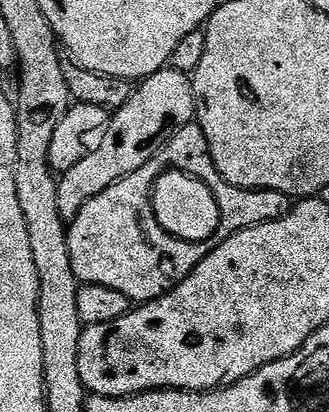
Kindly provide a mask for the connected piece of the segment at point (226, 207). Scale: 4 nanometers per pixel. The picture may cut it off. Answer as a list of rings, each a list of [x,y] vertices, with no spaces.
[[[192,123],[187,125],[184,129],[178,129],[175,132],[174,137],[167,142],[166,145],[160,149],[159,154],[154,157],[149,163],[145,163],[145,167],[141,167],[137,171],[133,171],[129,176],[122,177],[117,183],[113,183],[105,191],[101,191],[101,195],[97,195],[93,199],[89,199],[89,203],[85,203],[85,207],[81,207],[81,211],[74,217],[71,222],[69,222],[67,227],[67,246],[69,247],[69,259],[73,263],[73,271],[75,272],[75,277],[83,285],[100,285],[101,287],[109,287],[113,291],[121,291],[121,295],[125,295],[133,303],[146,303],[148,301],[156,301],[158,297],[163,297],[165,294],[171,290],[172,287],[177,286],[183,282],[183,280],[190,275],[195,268],[197,263],[201,263],[201,259],[205,259],[210,255],[212,246],[210,244],[201,241],[182,241],[177,239],[173,235],[169,235],[161,227],[161,223],[157,223],[157,215],[153,211],[153,203],[151,202],[151,192],[153,187],[157,183],[157,179],[162,175],[162,173],[167,172],[168,169],[180,169],[182,173],[194,173],[202,179],[205,184],[209,187],[209,191],[213,191],[213,195],[217,199],[219,204],[219,210],[221,211],[221,223],[219,224],[219,230],[214,235],[214,240],[220,242],[225,240],[227,237],[232,237],[237,231],[242,229],[248,229],[254,225],[260,225],[266,221],[276,221],[278,217],[283,217],[286,213],[291,211],[291,206],[293,204],[292,198],[287,197],[281,191],[269,191],[268,189],[242,189],[237,187],[233,183],[229,183],[222,175],[217,171],[217,167],[213,163],[211,158],[211,152],[209,151],[209,143],[205,139],[205,131],[201,131],[201,127],[198,123]]]

